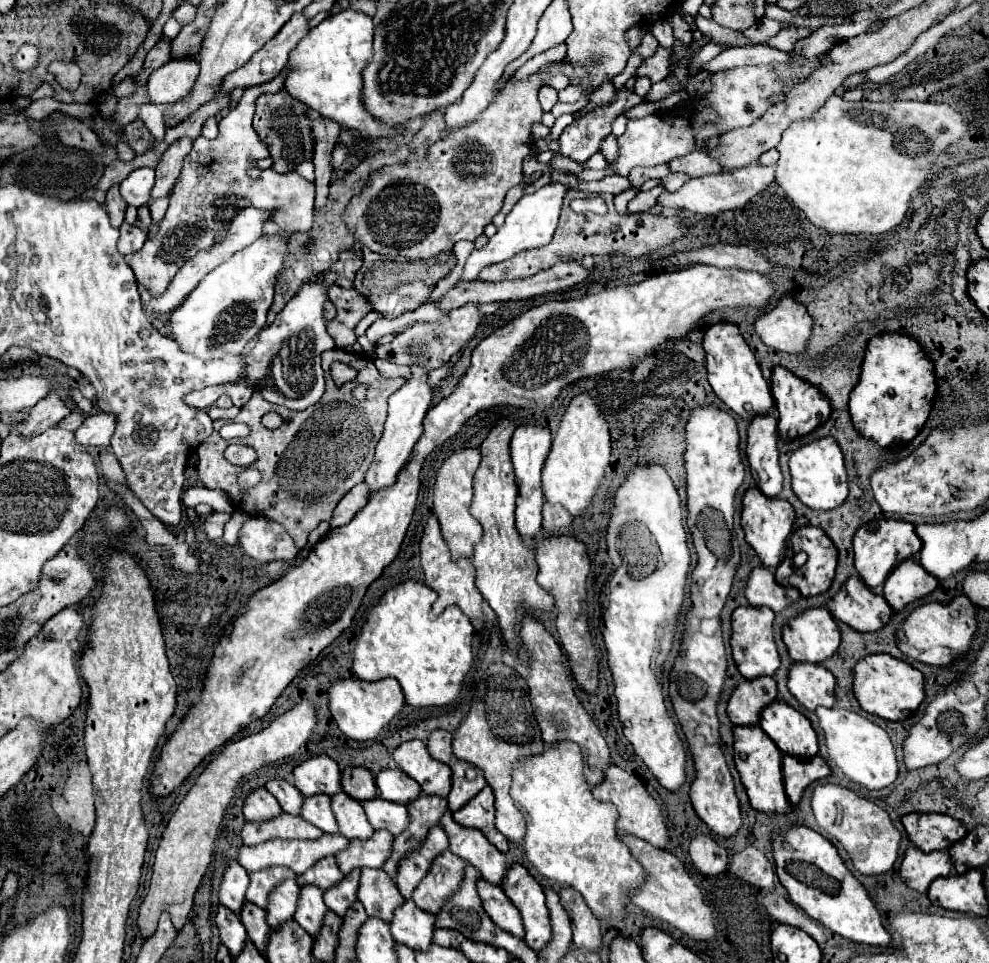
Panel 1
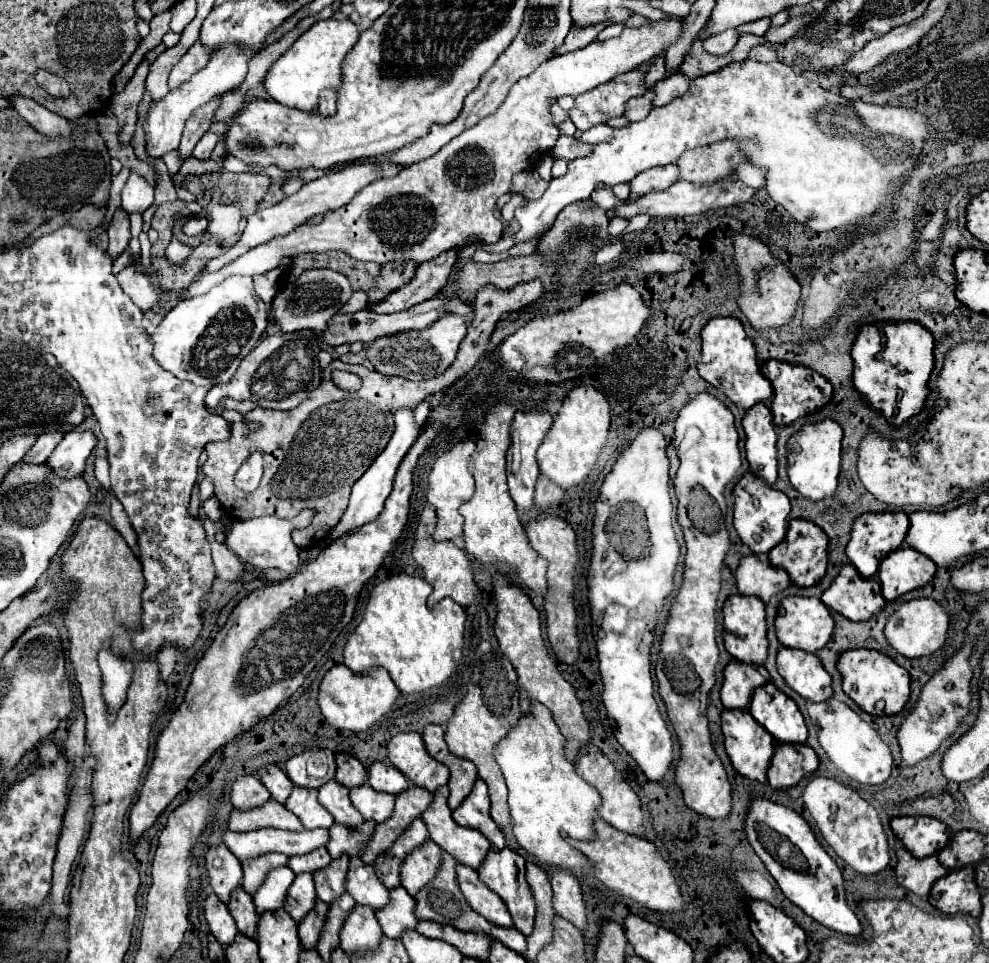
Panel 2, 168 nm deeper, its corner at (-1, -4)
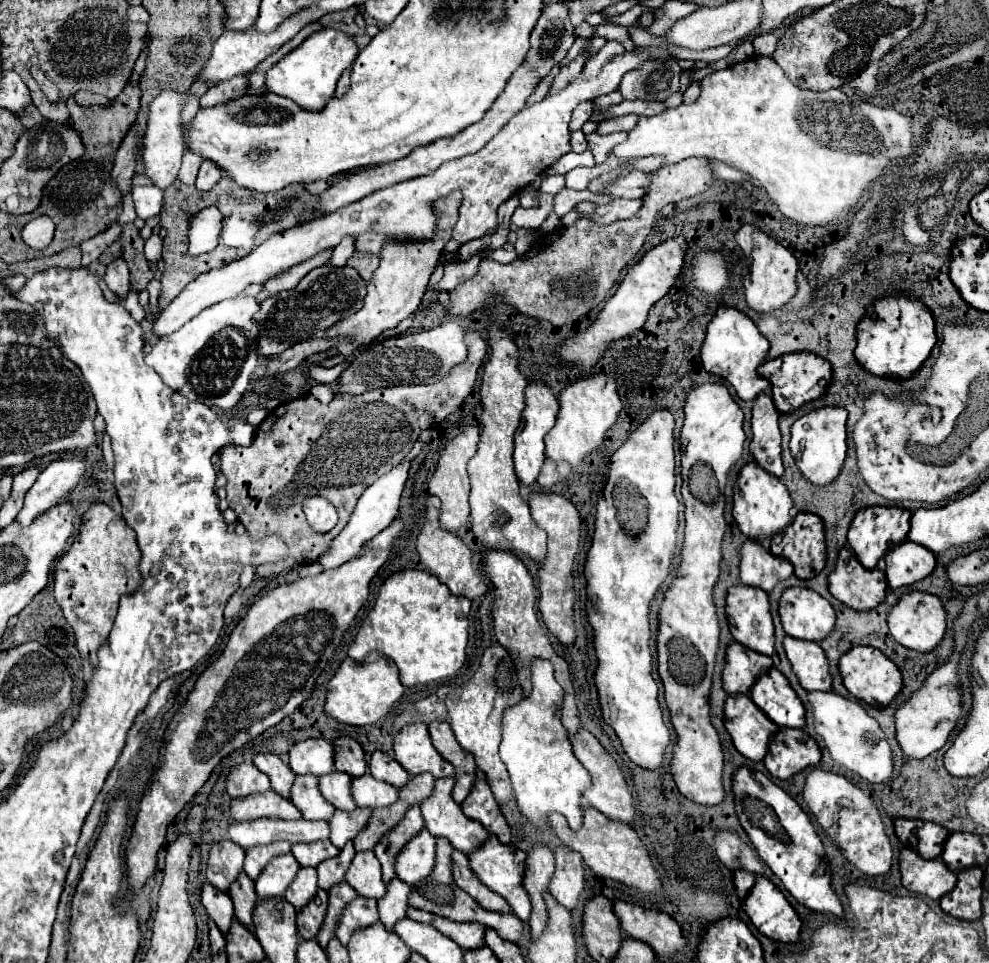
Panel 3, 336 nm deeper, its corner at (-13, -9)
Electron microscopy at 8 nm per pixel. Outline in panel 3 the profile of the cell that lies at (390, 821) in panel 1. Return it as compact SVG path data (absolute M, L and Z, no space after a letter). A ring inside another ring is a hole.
M367 772L359 778L353 778L351 796L359 808L379 808L379 806L389 806L397 800L397 788L393 788L387 782L375 780Z

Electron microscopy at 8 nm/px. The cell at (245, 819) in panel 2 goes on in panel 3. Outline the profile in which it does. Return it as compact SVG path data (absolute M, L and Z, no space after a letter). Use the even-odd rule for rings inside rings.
M267 790L267 792L257 792L245 798L231 800L231 818L235 822L245 822L255 818L295 820L295 818L301 818L301 814L287 798L275 794L273 790Z

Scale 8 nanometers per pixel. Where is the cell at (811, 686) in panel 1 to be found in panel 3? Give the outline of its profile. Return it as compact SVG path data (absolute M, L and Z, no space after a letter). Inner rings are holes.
M785 636L783 648L793 666L799 684L805 690L831 690L831 674L827 666L827 656L817 642L799 640Z

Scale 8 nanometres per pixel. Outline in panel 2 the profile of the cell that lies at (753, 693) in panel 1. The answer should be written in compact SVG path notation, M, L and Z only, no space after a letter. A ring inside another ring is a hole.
M737 661L725 667L725 681L721 687L721 701L725 709L747 709L753 691L771 683L771 675L765 667L739 665Z

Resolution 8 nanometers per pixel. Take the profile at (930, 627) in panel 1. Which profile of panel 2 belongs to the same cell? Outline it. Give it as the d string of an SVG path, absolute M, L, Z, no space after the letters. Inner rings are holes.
M913 599L909 603L903 603L887 621L885 625L885 637L887 641L905 657L919 659L933 655L943 649L949 633L949 613L947 609L937 603L935 599Z

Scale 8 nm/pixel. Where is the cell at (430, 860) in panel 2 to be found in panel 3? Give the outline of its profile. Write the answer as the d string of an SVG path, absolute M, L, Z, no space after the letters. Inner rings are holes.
M423 828L395 856L395 874L399 880L415 886L435 864L435 838Z

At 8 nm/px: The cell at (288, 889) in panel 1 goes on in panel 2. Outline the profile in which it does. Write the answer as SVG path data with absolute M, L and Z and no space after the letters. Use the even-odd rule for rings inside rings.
M289 867L275 869L275 873L271 873L267 881L263 881L263 885L259 887L259 893L255 893L253 897L255 907L259 909L259 915L281 909L293 881L295 881L295 873L291 873Z

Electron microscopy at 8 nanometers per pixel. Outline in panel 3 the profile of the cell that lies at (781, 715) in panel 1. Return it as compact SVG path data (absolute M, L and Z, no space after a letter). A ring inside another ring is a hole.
M771 668L771 670L765 670L757 680L755 684L751 686L749 690L749 698L781 728L803 728L805 726L805 708L801 704L801 700L797 698L795 690L789 686L789 680L777 670L777 668Z

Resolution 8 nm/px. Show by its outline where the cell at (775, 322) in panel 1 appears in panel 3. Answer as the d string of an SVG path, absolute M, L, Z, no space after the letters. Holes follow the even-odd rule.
M743 224L735 232L735 242L739 246L751 246L751 252L749 252L751 266L749 266L749 274L745 276L747 304L757 312L769 312L769 310L783 308L797 290L795 256L787 248L783 248L779 242L775 242L773 238L769 238L765 232L761 232L757 226L751 226L751 224Z

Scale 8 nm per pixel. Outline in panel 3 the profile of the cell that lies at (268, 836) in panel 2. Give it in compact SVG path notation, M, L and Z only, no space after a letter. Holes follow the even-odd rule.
M257 818L251 822L235 822L229 826L229 838L247 848L255 844L271 844L277 840L317 842L329 838L329 826L325 820L281 820L281 818Z

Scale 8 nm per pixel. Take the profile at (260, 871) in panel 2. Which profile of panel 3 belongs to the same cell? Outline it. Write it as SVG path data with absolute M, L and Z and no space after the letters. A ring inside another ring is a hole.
M271 842L271 844L265 844L265 846L251 846L245 850L245 864L243 864L243 870L247 872L249 878L257 878L259 872L263 870L263 866L273 858L273 856L279 856L279 854L287 854L291 850L291 844L289 842Z

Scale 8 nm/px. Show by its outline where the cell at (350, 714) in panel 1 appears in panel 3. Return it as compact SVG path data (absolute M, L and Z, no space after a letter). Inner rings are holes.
M372 652L363 662L345 658L335 676L327 684L325 712L337 718L339 722L353 726L375 724L391 710L393 702L399 700L401 694L403 694L403 684L399 682L399 670L395 662L391 662L389 658L374 655Z

